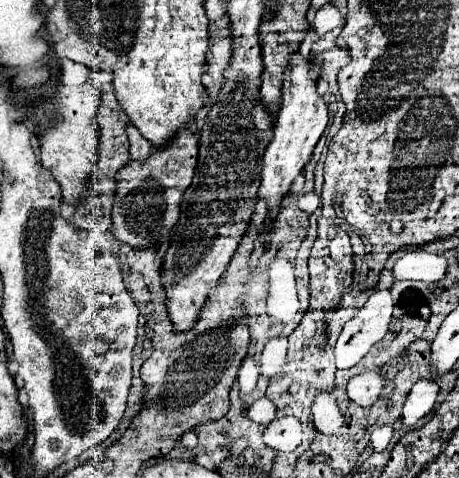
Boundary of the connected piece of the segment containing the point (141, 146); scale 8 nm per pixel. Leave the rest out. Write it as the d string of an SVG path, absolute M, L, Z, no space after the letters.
M128 124L126 128L128 138L130 138L130 160L148 160L150 156L150 144L146 144L140 136L140 132Z

